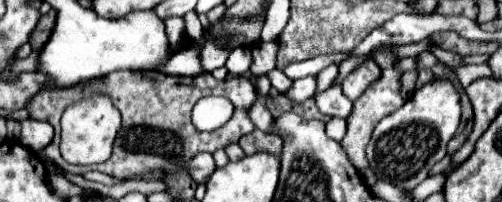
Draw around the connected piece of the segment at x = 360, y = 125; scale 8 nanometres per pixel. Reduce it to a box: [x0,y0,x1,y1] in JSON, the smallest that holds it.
[340,45,404,171]

